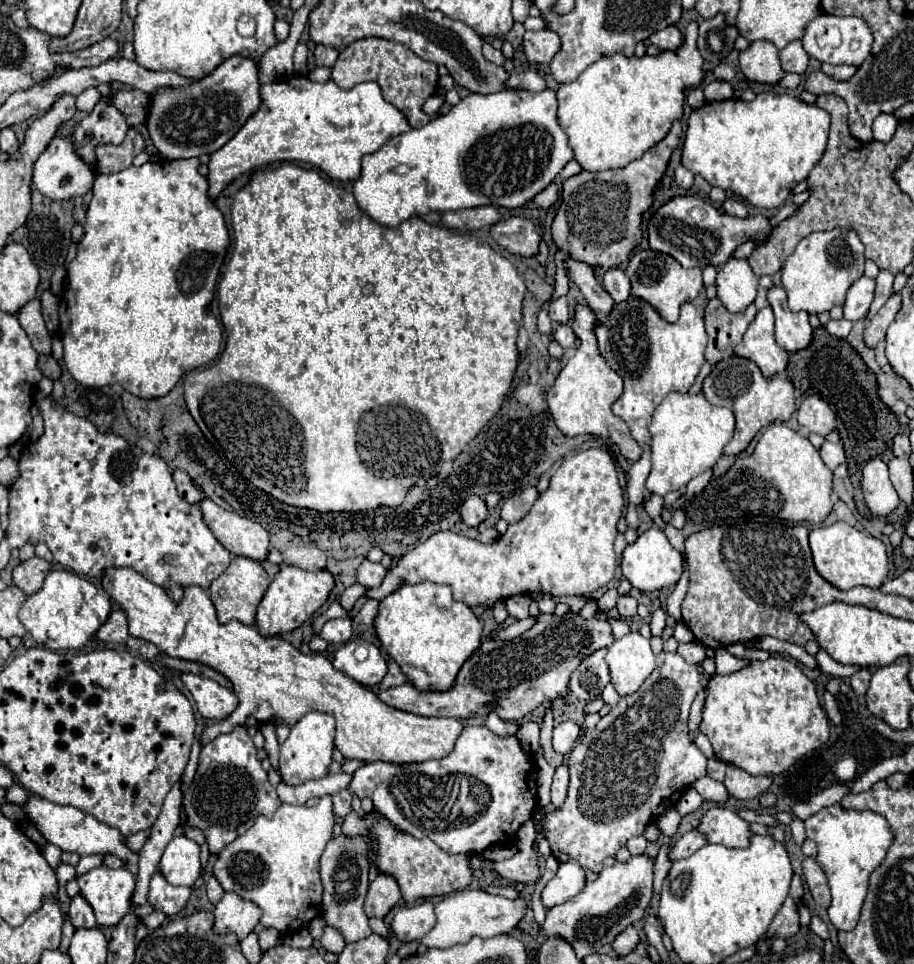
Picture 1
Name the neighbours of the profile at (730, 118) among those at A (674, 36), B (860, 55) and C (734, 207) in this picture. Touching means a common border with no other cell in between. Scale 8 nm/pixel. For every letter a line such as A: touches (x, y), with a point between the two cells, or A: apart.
A: apart
B: apart
C: touches (741, 199)

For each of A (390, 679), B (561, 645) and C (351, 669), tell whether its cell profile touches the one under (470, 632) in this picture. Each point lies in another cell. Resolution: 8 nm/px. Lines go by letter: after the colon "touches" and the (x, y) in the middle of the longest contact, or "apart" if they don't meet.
A: touches (400, 667)
B: touches (460, 667)
C: touches (383, 650)

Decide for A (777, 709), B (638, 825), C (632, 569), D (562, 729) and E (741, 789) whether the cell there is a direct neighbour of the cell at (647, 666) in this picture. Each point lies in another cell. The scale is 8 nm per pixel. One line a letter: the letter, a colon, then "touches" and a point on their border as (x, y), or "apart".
A: apart
B: touches (644, 679)
C: apart
D: apart
E: apart

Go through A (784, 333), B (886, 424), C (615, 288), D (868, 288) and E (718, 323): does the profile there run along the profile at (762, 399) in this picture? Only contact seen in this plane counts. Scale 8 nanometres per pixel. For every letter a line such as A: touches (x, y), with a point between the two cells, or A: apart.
A: apart
B: touches (791, 381)
C: apart
D: apart
E: touches (722, 358)

